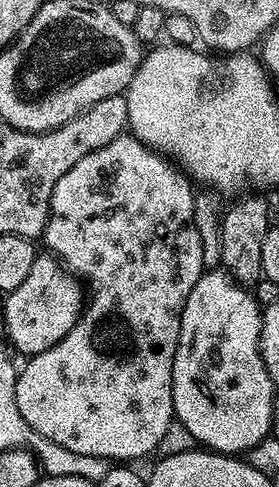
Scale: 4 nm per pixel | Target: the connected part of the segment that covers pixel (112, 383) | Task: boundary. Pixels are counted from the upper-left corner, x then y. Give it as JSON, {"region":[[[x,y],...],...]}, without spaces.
{"region":[[[131,134],[114,138],[114,142],[106,142],[106,146],[94,150],[94,154],[86,154],[86,158],[81,158],[73,168],[66,170],[66,174],[62,174],[61,180],[58,181],[58,186],[54,186],[42,243],[69,272],[80,278],[88,276],[86,288],[90,295],[70,334],[66,334],[62,342],[50,346],[50,350],[42,350],[42,354],[27,357],[23,361],[24,368],[22,364],[16,377],[18,410],[24,421],[38,434],[42,434],[42,438],[58,442],[58,446],[74,450],[74,454],[86,454],[109,462],[136,462],[132,460],[140,460],[159,449],[166,430],[174,423],[172,367],[174,354],[178,350],[182,310],[186,306],[186,298],[190,298],[190,290],[194,290],[194,282],[198,282],[198,278],[206,270],[202,262],[202,238],[198,238],[198,230],[194,226],[195,201],[193,181],[169,157],[146,147]]]}

